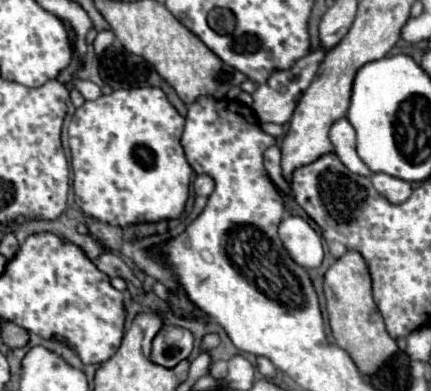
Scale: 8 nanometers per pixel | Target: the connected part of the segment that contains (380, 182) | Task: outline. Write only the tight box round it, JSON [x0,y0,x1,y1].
[373,174,413,204]

